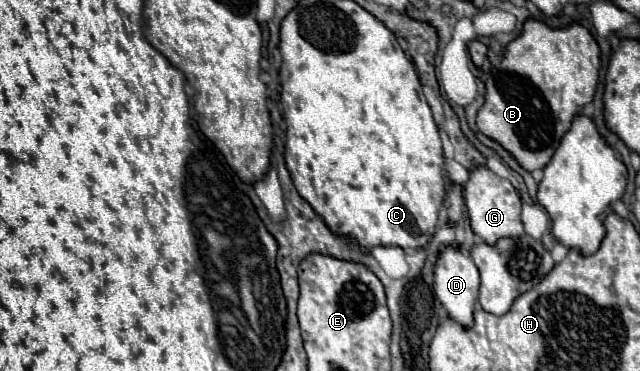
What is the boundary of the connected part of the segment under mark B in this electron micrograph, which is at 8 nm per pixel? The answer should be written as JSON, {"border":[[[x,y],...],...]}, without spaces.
{"border":[[[529,18],[523,26],[521,36],[507,46],[497,70],[493,70],[487,78],[487,94],[485,104],[477,114],[477,128],[481,134],[501,144],[523,170],[541,170],[553,158],[561,138],[571,128],[573,118],[579,116],[583,108],[593,100],[597,80],[599,46],[585,26],[573,24],[567,30],[551,30],[547,24]]]}

